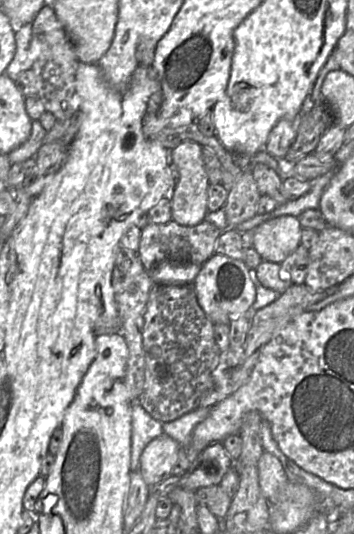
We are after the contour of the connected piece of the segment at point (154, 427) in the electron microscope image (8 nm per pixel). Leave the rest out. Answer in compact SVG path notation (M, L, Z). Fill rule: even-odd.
M133 403L131 472L139 470L140 458L144 449L161 434L163 434L163 423L153 418L140 403Z

